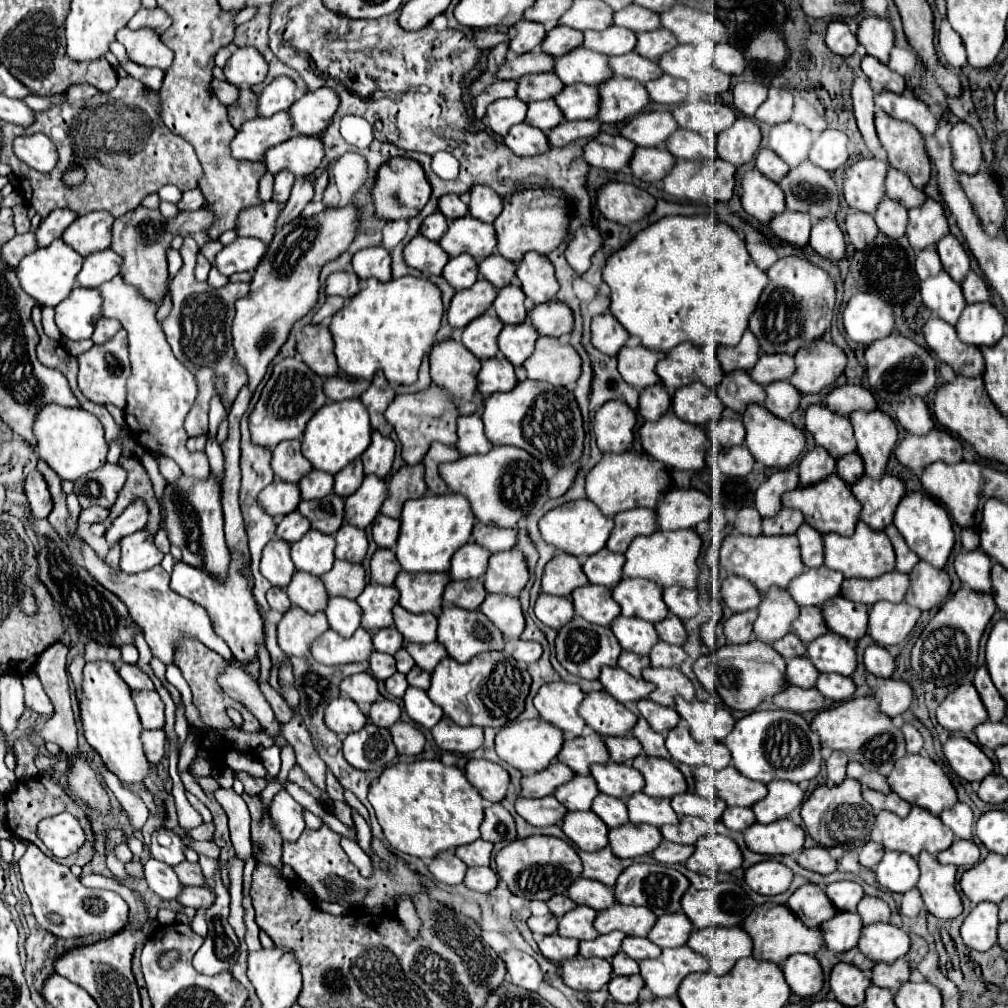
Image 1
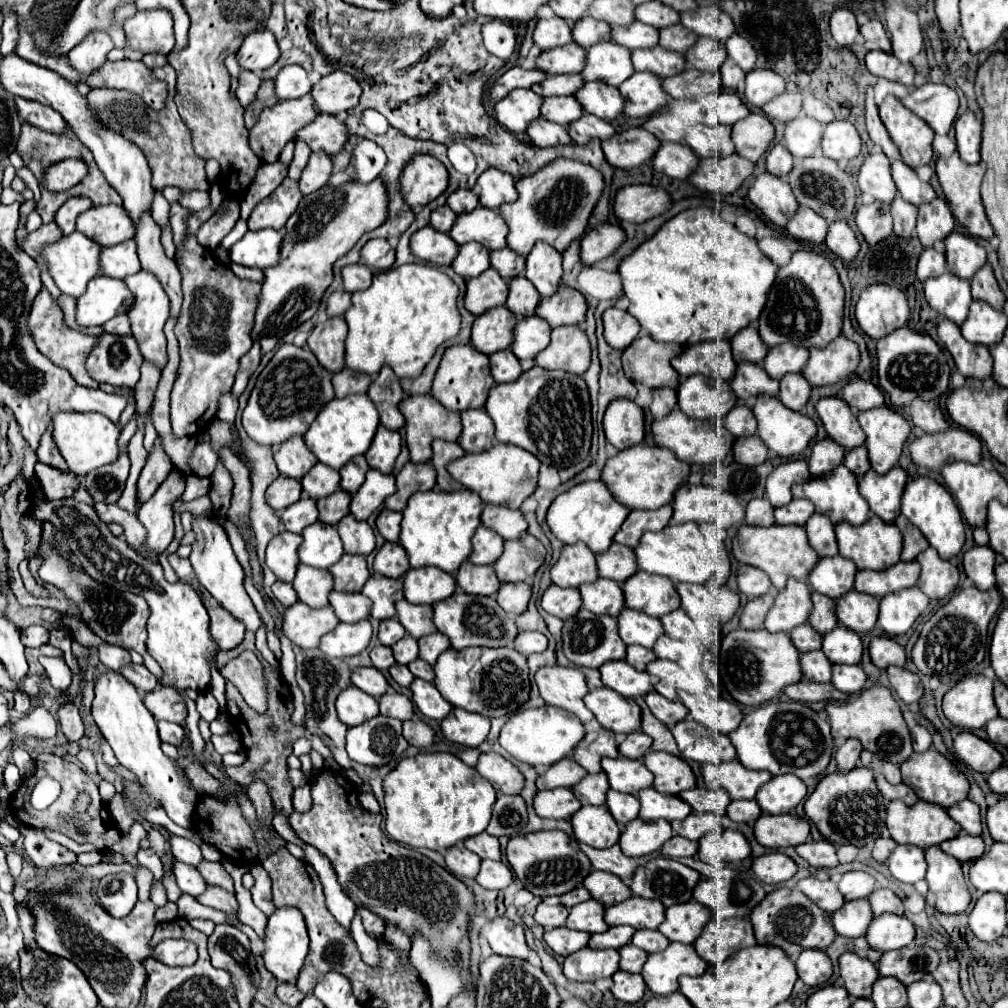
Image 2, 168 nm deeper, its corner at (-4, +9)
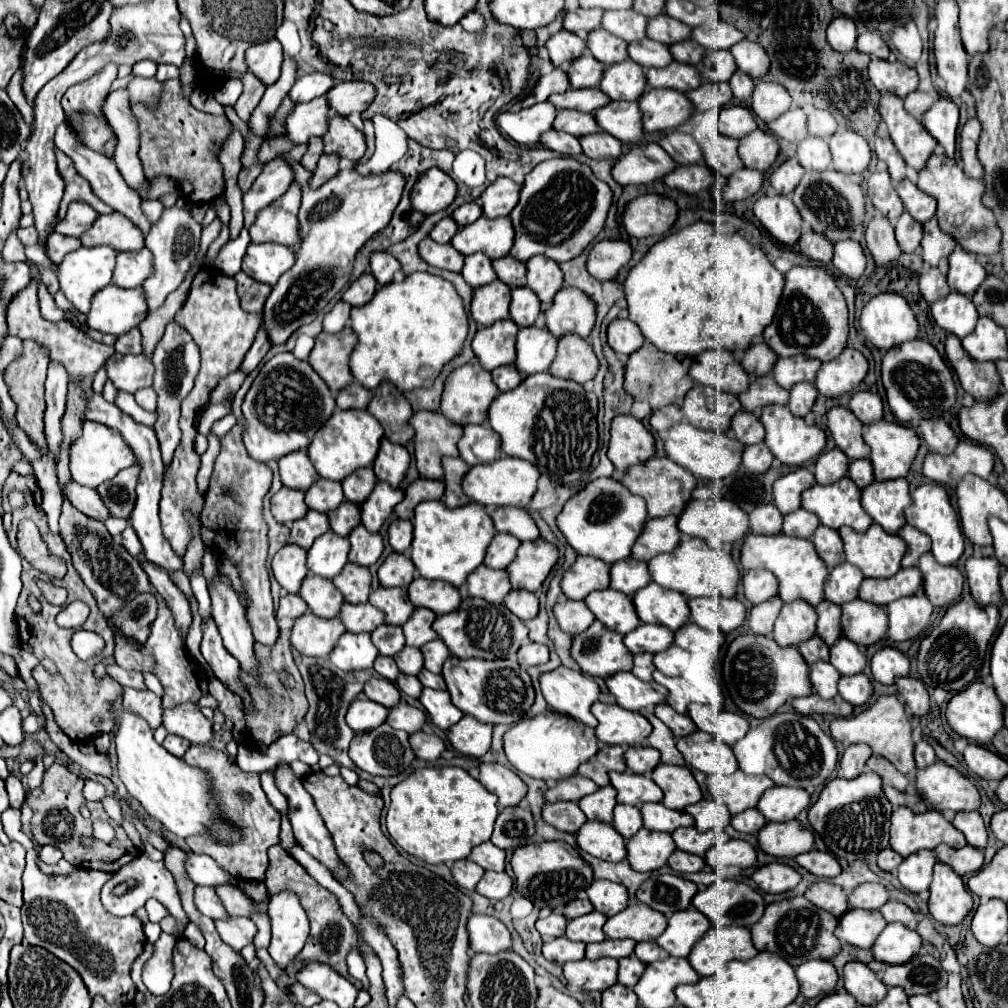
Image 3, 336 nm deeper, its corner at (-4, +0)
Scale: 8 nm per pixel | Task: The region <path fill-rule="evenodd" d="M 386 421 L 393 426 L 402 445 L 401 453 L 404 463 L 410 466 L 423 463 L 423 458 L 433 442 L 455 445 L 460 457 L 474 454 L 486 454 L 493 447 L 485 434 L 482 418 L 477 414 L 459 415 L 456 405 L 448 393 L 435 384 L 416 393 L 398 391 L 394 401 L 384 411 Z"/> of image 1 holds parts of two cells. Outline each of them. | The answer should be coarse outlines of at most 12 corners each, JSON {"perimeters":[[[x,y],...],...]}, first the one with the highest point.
{"perimeters":[[[435,384],[384,411],[404,463],[456,445],[458,409]],[[477,414],[459,415],[460,457],[486,454],[493,447]]]}

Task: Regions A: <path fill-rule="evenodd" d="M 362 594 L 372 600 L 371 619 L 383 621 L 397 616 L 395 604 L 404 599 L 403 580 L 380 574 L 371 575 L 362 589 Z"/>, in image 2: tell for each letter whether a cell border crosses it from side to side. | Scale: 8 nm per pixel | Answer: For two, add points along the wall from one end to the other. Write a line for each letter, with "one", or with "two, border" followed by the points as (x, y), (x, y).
A: one

